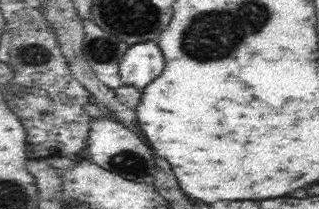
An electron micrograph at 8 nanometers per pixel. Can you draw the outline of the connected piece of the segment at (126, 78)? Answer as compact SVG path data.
M147 41L129 46L119 63L121 82L144 91L165 68L165 59L158 42Z

